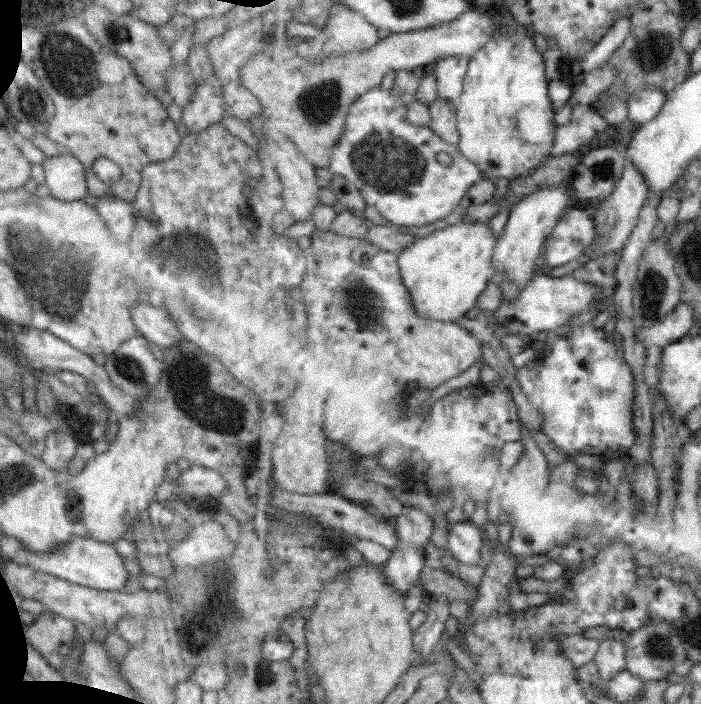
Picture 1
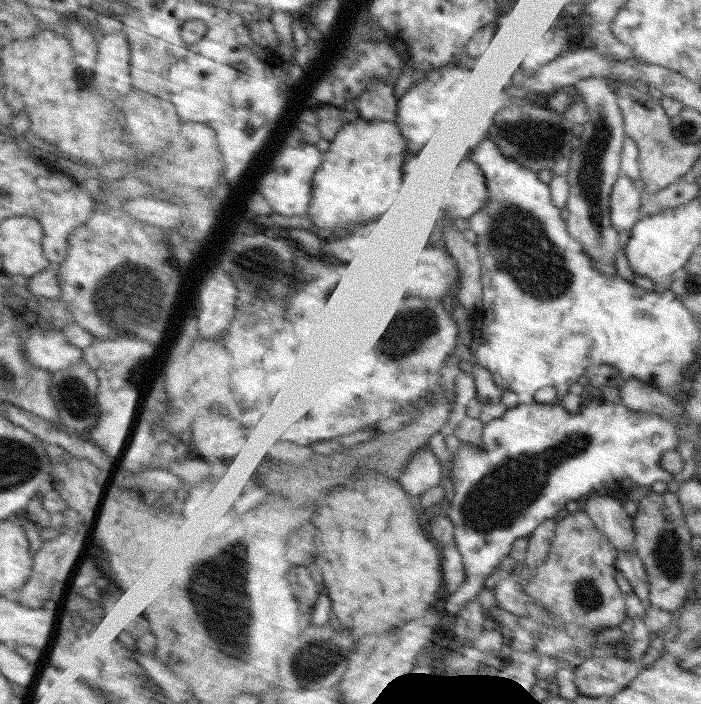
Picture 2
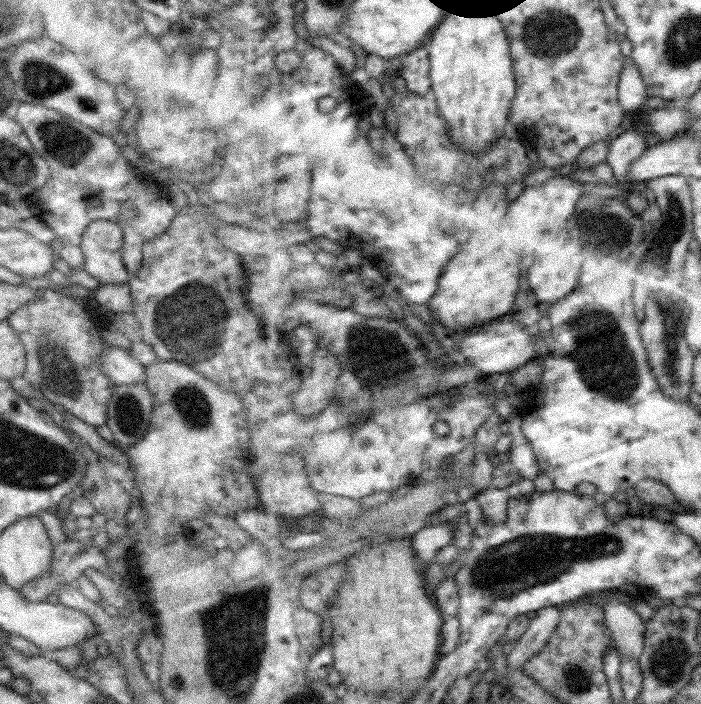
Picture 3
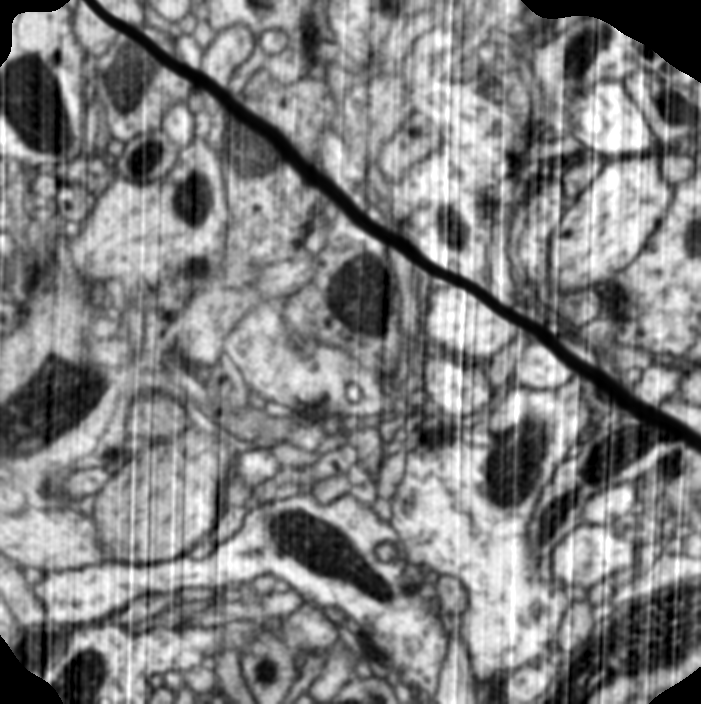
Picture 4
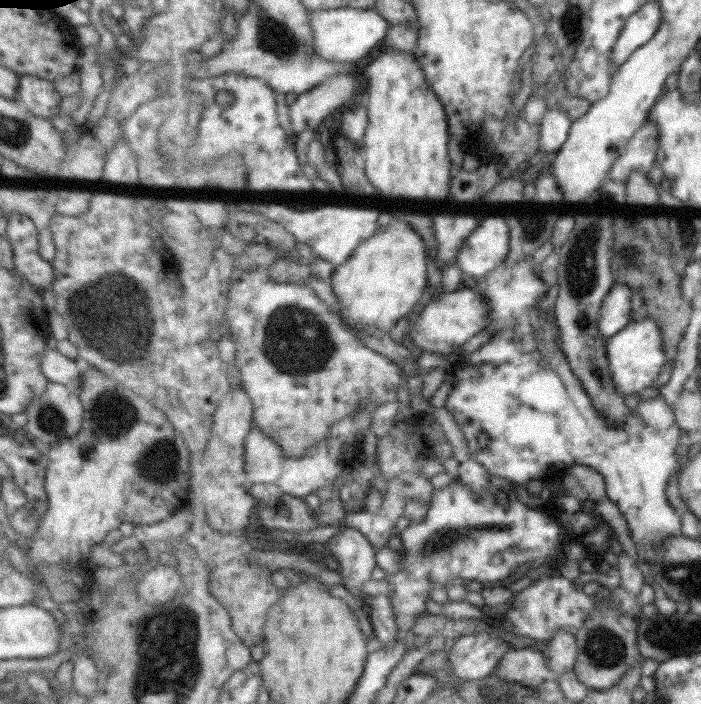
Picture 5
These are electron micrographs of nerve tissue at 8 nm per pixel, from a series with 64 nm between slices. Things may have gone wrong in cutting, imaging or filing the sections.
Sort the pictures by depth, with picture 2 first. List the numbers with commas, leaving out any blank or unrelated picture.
2, 3, 4, 5, 1

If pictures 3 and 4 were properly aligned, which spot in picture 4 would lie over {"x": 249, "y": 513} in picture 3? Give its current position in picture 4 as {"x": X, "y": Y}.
{"x": 160, "y": 312}

